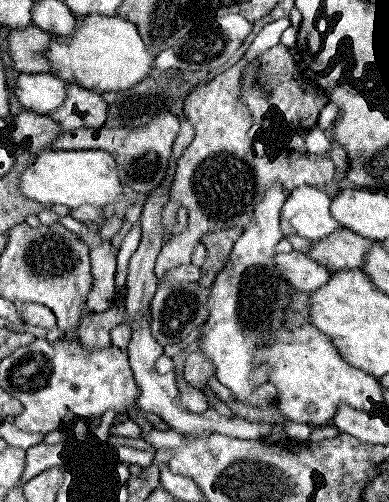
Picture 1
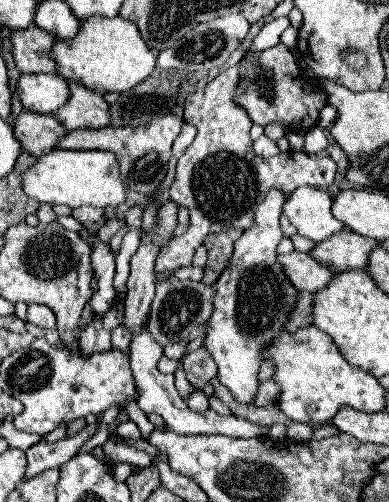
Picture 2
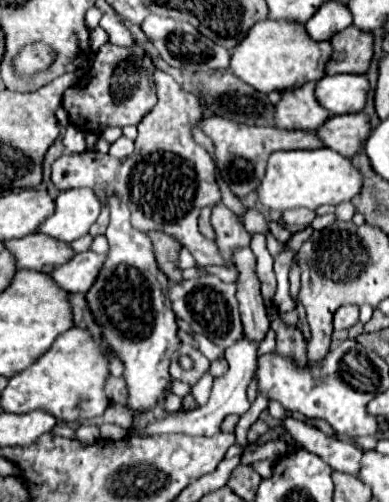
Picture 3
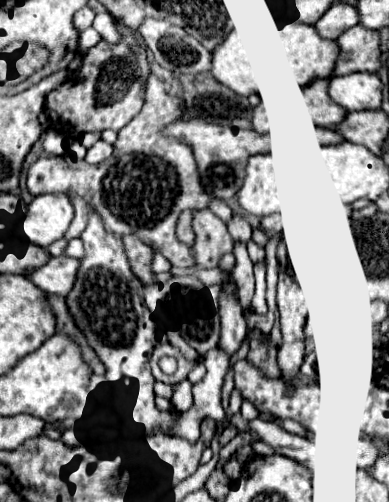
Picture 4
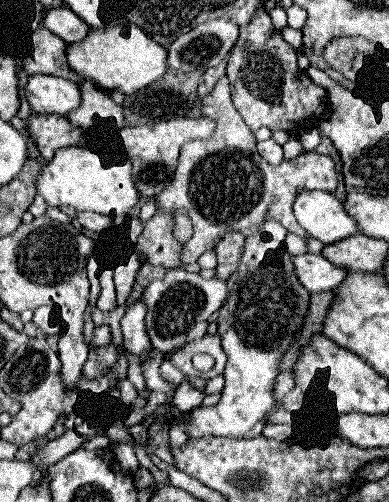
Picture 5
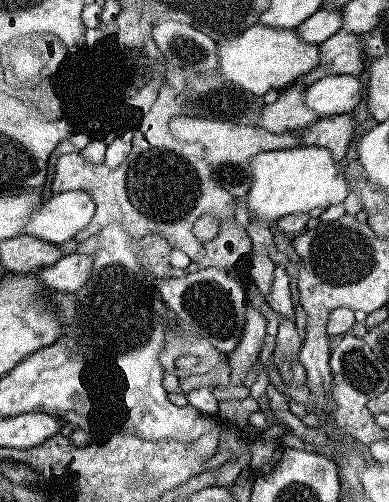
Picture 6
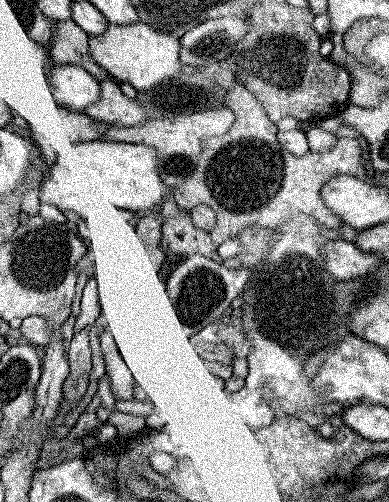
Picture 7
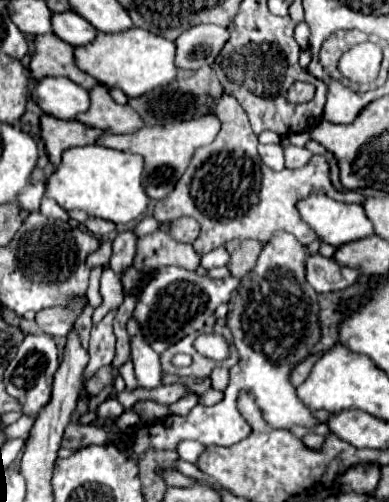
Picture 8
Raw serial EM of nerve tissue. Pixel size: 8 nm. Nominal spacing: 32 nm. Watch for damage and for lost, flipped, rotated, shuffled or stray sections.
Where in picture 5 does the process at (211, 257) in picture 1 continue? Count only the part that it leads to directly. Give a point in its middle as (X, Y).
(229, 252)

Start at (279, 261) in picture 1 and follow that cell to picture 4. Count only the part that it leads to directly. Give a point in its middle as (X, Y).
(55, 278)

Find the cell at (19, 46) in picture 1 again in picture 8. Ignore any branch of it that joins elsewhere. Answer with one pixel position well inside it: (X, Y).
(54, 57)

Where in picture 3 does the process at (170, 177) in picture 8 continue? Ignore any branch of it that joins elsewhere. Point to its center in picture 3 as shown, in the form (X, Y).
(240, 152)

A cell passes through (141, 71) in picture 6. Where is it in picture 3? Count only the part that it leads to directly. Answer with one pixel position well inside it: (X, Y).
(117, 91)

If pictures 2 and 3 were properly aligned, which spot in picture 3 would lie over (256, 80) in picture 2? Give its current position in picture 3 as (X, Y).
(132, 80)

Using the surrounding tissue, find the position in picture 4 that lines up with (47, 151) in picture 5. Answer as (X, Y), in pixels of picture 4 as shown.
(371, 146)

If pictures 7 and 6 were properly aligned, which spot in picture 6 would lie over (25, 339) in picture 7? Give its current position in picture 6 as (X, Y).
(348, 330)

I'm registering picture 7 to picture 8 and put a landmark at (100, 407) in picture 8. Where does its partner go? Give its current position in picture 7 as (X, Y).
(79, 419)

